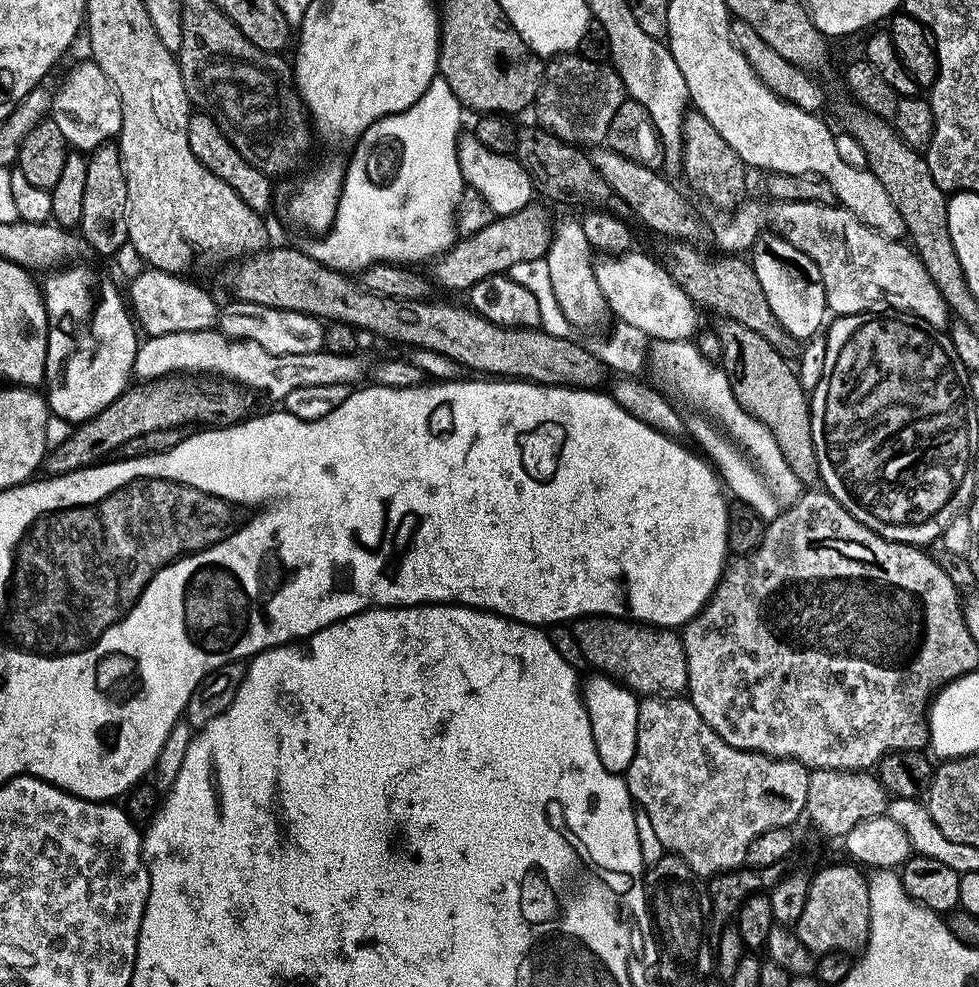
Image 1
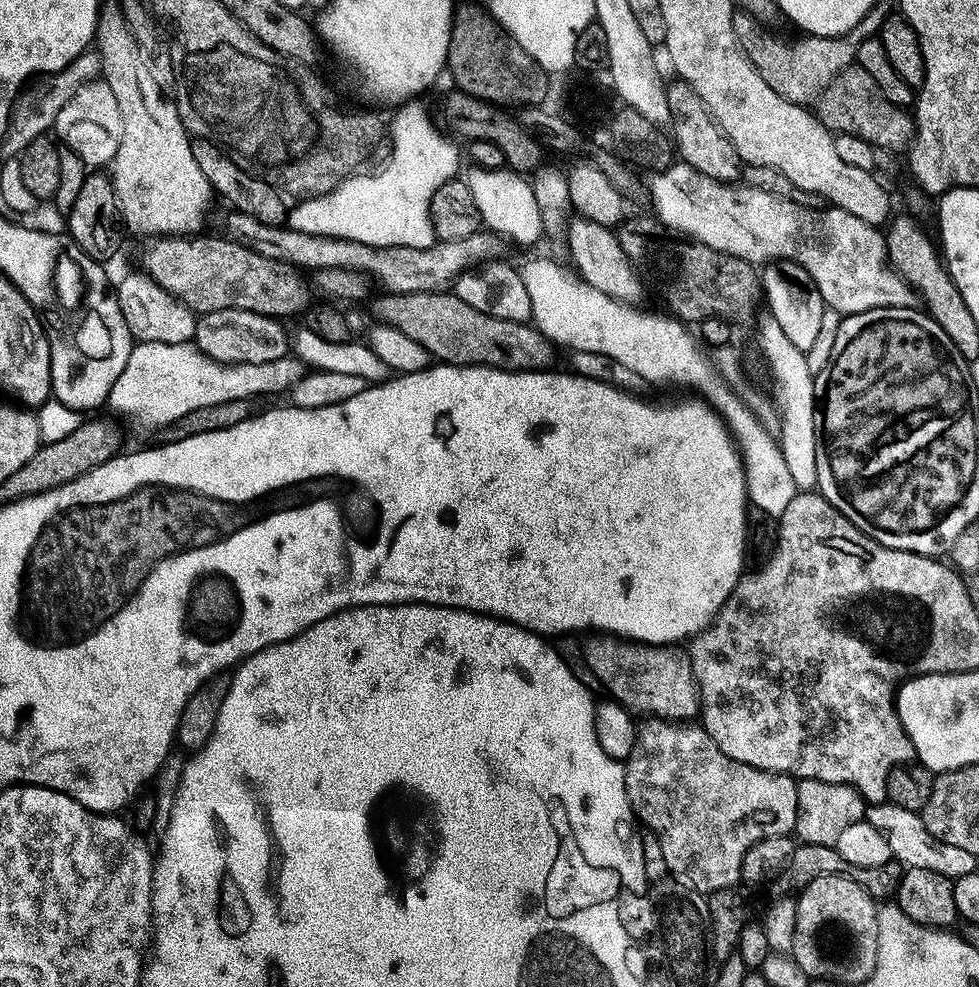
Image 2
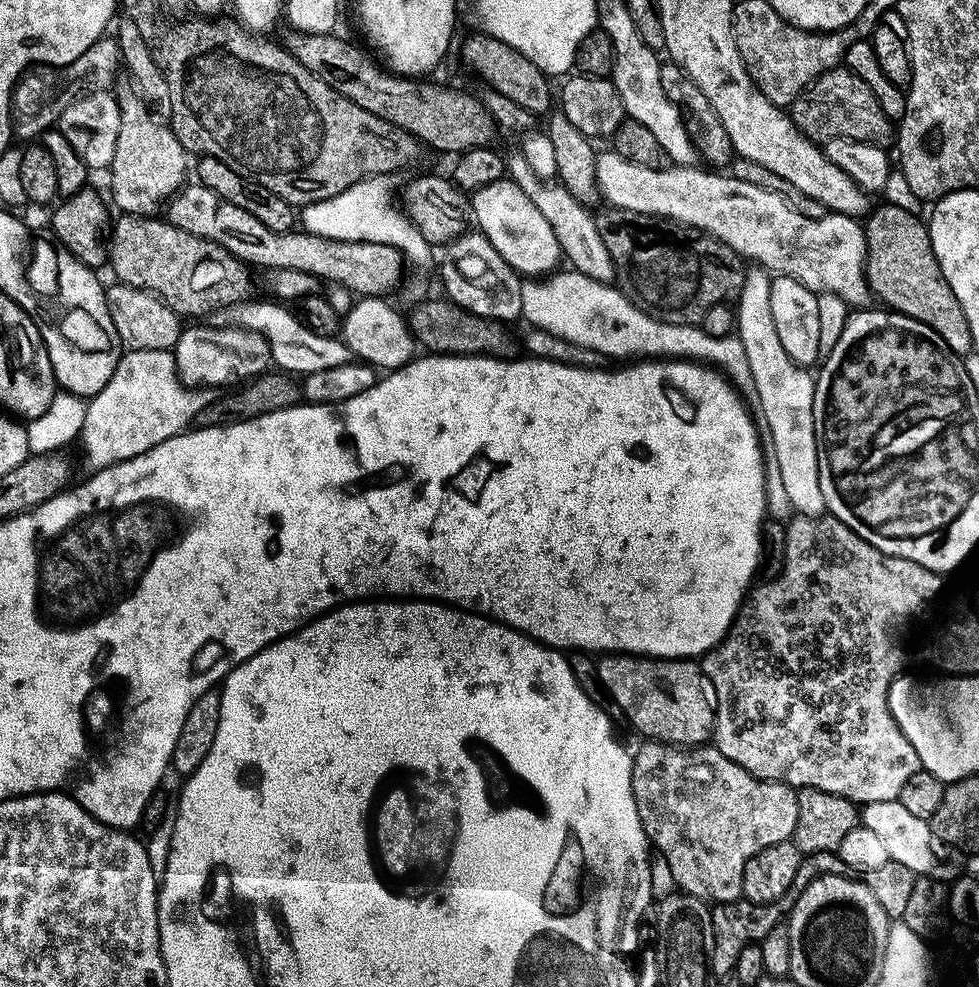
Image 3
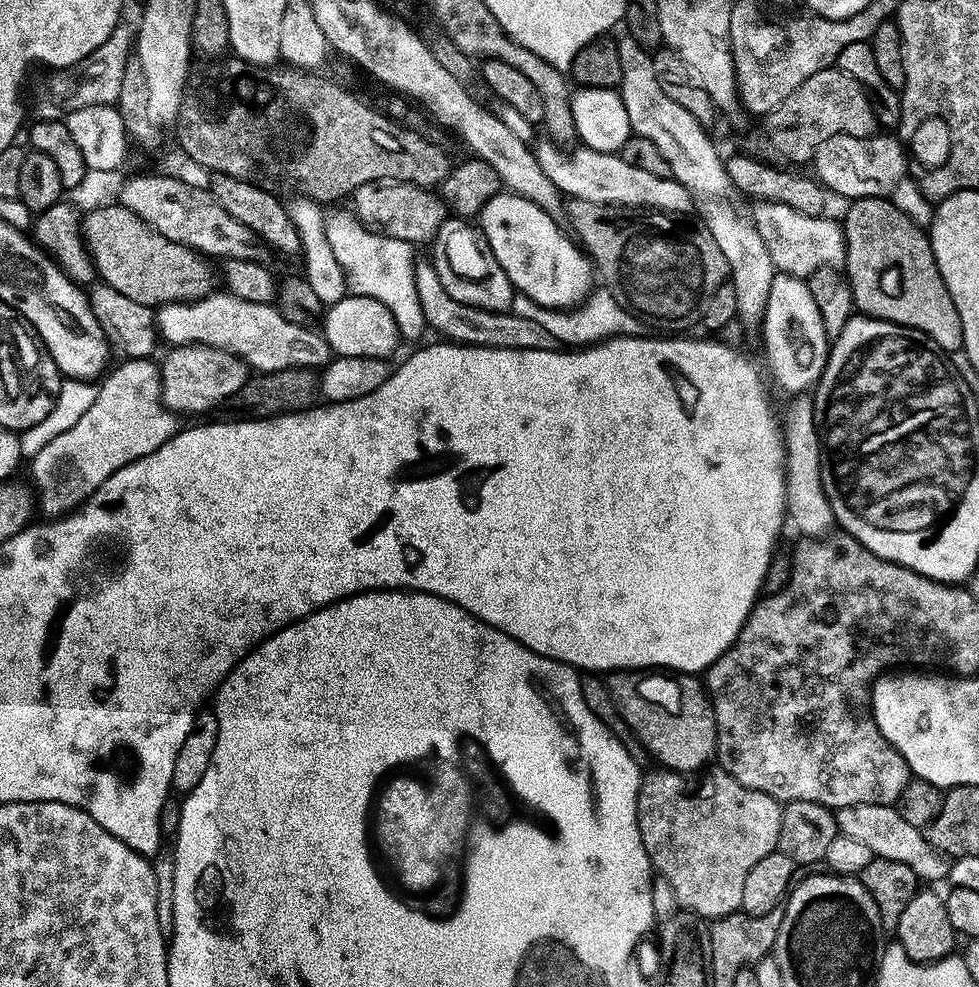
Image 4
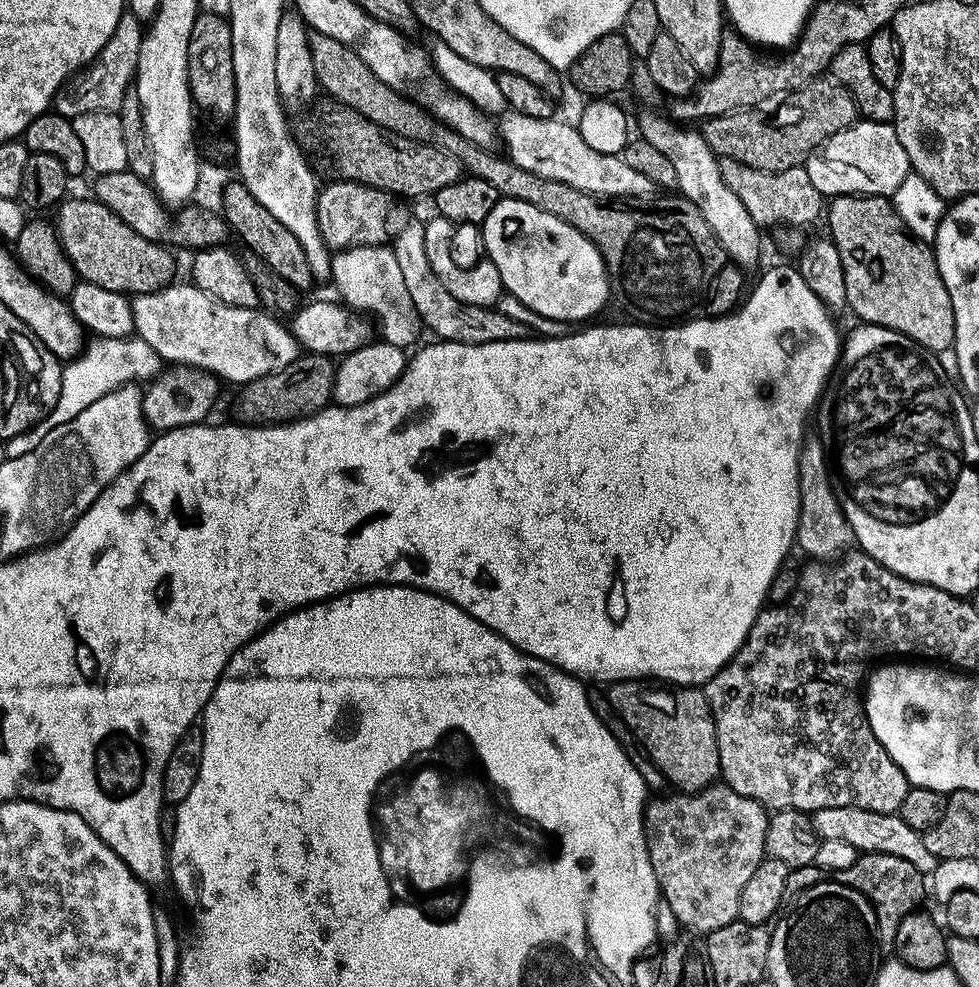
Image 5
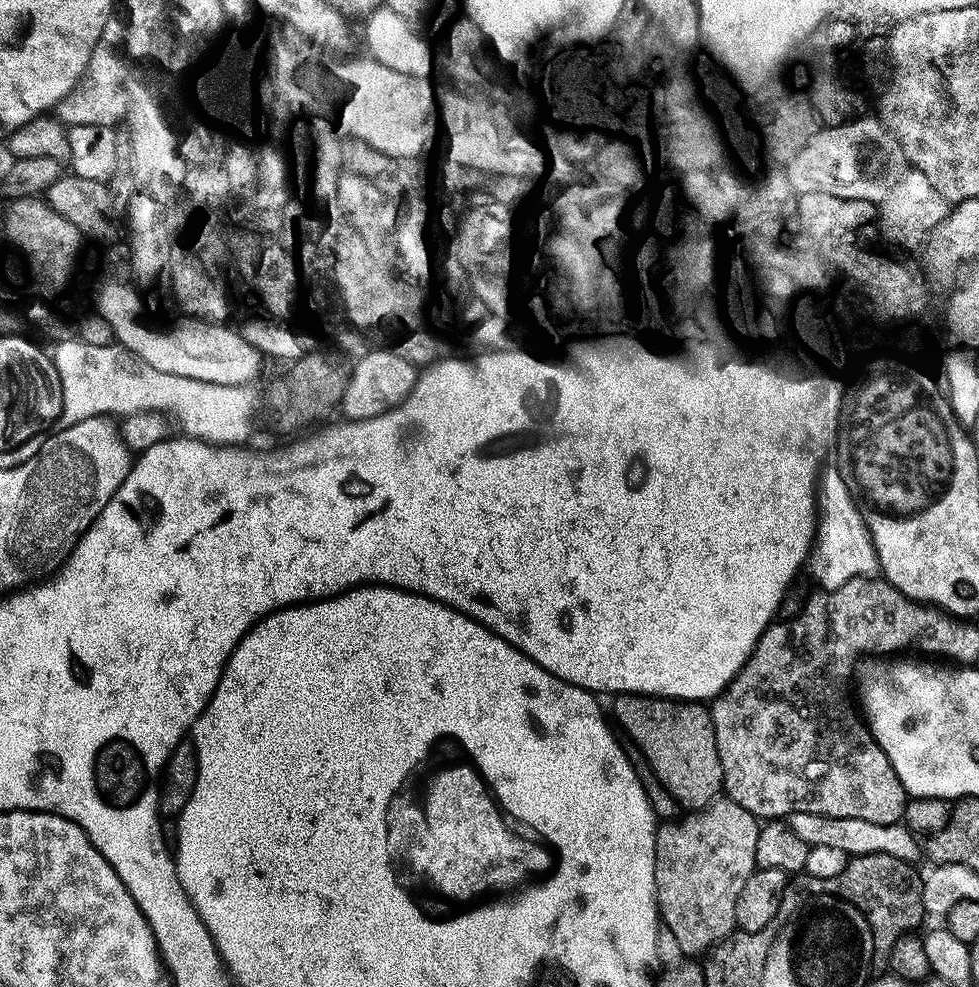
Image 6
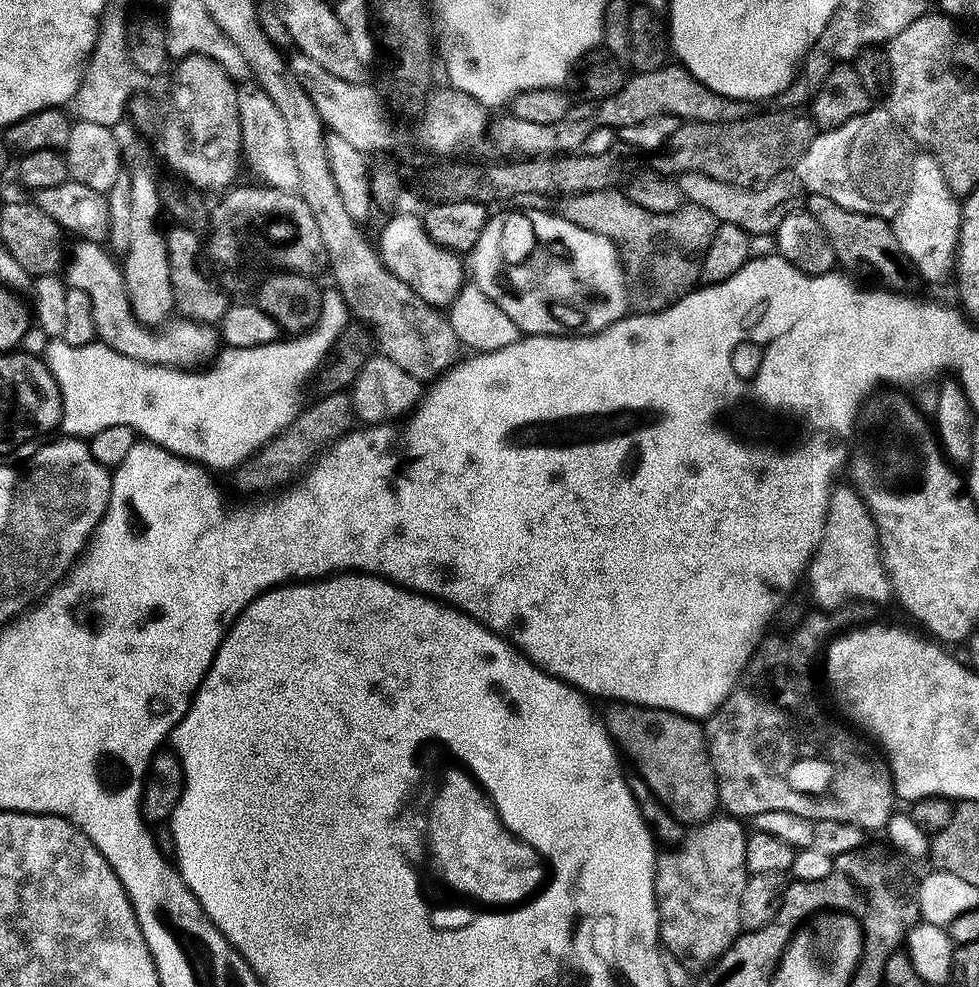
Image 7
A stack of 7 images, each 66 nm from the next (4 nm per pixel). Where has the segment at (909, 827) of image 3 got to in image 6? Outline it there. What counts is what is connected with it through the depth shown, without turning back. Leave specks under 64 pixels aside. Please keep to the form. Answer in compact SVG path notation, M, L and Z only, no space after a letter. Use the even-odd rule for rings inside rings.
M793 812L787 817L786 823L802 842L809 846L834 846L842 850L847 856L861 856L862 854L890 854L899 860L916 862L922 856L922 848L916 845L917 837L904 826L899 824L879 824L866 822L862 818L830 818L822 814L809 812Z

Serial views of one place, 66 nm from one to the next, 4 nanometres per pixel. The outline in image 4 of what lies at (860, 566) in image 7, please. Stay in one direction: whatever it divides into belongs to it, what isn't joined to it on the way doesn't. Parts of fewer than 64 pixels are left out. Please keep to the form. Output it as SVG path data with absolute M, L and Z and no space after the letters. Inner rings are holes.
M796 394L791 397L792 400L788 404L788 409L785 410L784 416L782 412L782 435L784 437L784 503L786 505L786 516L801 533L799 534L804 538L820 538L829 531L828 527L833 527L834 517L832 514L832 507L830 502L826 498L826 490L822 486L822 470L820 469L820 439L818 438L818 430L816 429L816 423L814 422L814 410L812 409L812 396L808 394Z

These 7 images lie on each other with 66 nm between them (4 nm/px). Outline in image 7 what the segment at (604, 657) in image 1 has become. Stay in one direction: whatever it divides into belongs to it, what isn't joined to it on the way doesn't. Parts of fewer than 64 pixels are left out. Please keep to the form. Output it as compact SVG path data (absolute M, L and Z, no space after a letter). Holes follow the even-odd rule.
M612 702L602 712L604 727L612 743L632 759L635 771L654 790L674 819L691 826L707 820L717 811L716 775L708 753L708 737L699 719L665 708L642 708ZM624 747L624 748L623 748ZM625 752L625 753L624 753Z

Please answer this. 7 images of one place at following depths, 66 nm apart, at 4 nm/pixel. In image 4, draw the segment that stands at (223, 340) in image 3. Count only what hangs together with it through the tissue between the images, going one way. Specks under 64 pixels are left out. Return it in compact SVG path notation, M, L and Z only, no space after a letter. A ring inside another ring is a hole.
M181 344L171 347L168 352L159 367L161 403L177 414L206 412L222 400L235 397L236 392L250 379L249 369L244 362L237 357L222 355L219 348L202 344Z

